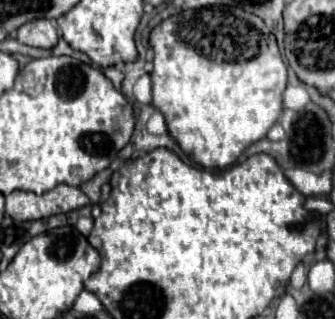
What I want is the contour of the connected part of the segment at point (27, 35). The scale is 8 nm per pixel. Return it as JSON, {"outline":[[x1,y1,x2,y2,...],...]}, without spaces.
{"outline":[[40,18,40,20,32,20,32,22,22,24,16,32,16,40,22,44,28,44,28,46,54,48,58,42,58,32,50,20]]}

